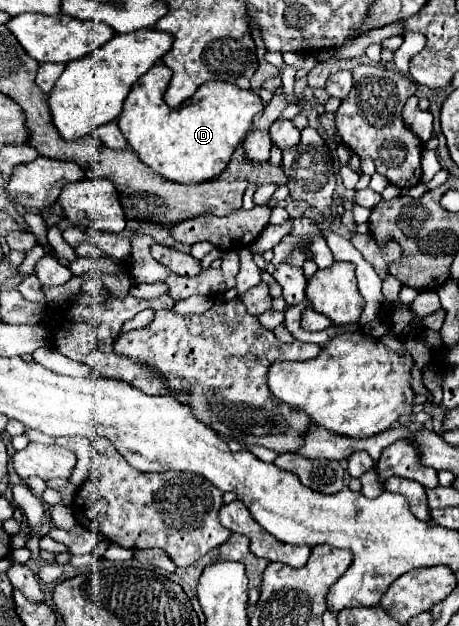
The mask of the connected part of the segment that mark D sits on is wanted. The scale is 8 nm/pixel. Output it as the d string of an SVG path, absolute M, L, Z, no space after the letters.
M156 64L154 68L150 68L132 86L132 90L124 102L118 126L124 134L124 138L128 140L128 144L132 144L138 158L144 164L148 164L162 178L176 180L180 184L198 184L204 180L212 180L226 170L234 150L242 144L246 132L250 130L254 114L258 114L262 110L262 100L252 90L242 90L236 84L208 82L206 84L206 96L202 100L192 102L192 104L184 104L180 108L170 108L164 101L164 92L168 88L171 78L172 70L164 64Z

